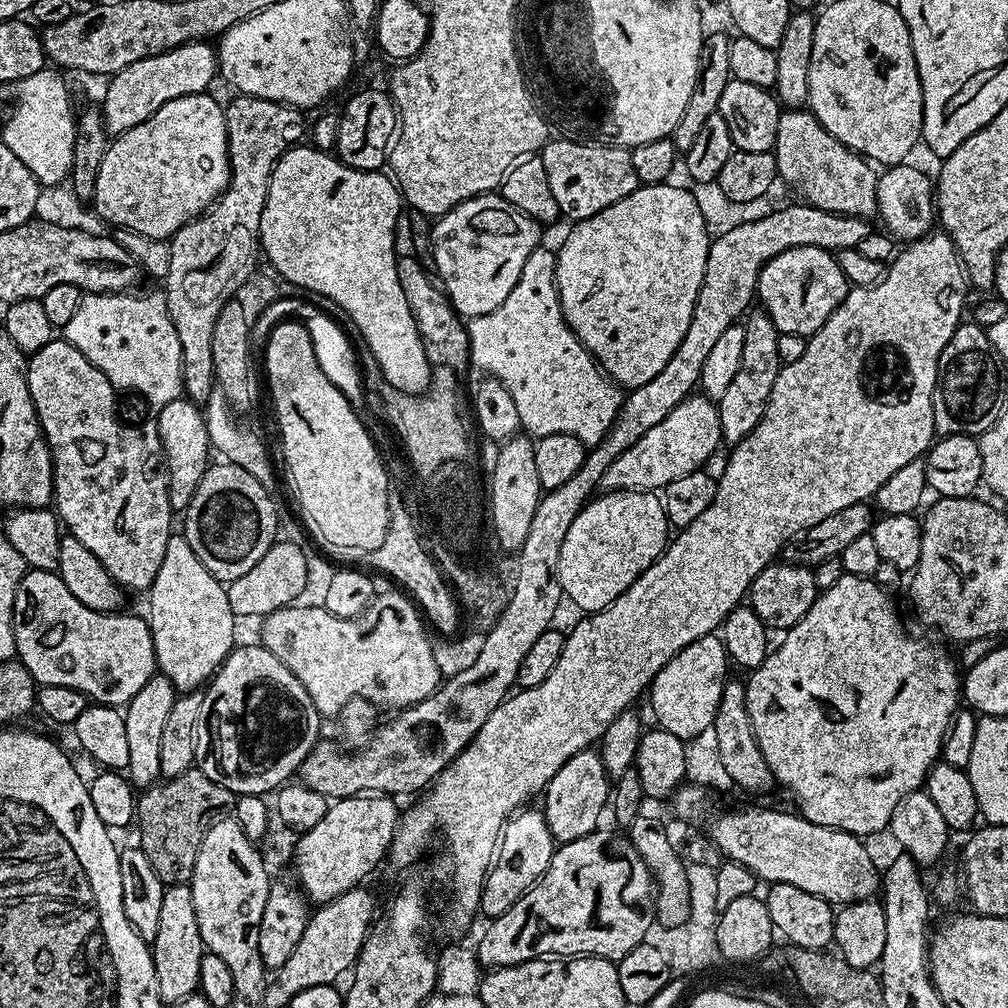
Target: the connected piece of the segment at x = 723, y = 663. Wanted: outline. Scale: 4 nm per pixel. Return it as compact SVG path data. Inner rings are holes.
M719 635L703 636L692 642L690 646L684 647L651 682L650 696L652 692L652 712L656 715L655 723L682 741L690 740L702 734L707 728L711 728L715 722L715 714L718 712L726 677L729 675L728 668L730 669L728 653L724 651L724 641Z

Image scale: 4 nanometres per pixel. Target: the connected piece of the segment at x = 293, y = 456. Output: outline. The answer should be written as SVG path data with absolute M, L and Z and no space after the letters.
M289 318L277 325L262 351L262 368L266 373L267 391L268 388L272 391L272 404L276 407L276 424L284 443L284 464L292 475L300 508L316 527L317 534L336 548L357 548L360 554L382 546L388 533L389 469L380 461L377 441L355 417L347 398L322 372L311 336L303 323Z

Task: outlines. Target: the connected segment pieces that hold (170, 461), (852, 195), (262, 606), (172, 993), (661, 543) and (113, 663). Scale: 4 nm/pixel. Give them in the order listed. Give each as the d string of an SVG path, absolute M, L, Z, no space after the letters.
M187 398L166 402L155 415L154 423L164 448L164 467L168 470L168 501L173 513L180 514L187 509L194 498L194 490L198 490L198 482L202 482L202 474L210 467L207 422L201 405Z
M788 110L778 122L776 135L776 171L781 181L800 188L807 203L818 210L839 216L877 215L876 181L878 172L859 152L839 144L808 110Z
M278 540L259 560L258 565L232 580L227 585L227 601L231 612L238 618L257 616L263 618L276 609L293 605L300 596L305 595L309 587L307 560L309 555L295 542Z
M188 884L165 887L162 910L158 914L156 935L151 937L152 961L158 974L158 994L165 1005L175 1006L179 1000L193 995L200 986L200 967L206 949L194 914L192 890Z
M608 490L600 495L589 499L574 522L570 522L556 571L563 595L572 598L584 614L601 612L611 600L621 596L663 554L670 540L668 515L664 512L663 499L656 492Z
M35 566L29 567L14 594L12 629L16 643L15 655L26 666L26 670L30 670L37 685L49 684L78 690L97 704L127 706L134 694L146 686L146 682L157 671L157 666L149 621L143 615L120 615L119 611L99 612L90 610L90 606L82 606L82 602L70 594L66 582L62 582L59 571L47 572Z

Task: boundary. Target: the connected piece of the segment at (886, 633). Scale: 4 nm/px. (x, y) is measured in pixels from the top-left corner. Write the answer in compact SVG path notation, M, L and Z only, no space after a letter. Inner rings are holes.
M843 575L830 586L821 591L810 610L792 628L783 633L784 641L773 647L768 656L751 673L746 680L745 704L749 711L750 722L757 738L757 744L769 764L769 770L775 777L775 783L781 788L789 788L794 799L800 803L799 815L818 826L840 828L861 838L869 838L876 828L887 829L891 822L892 811L898 806L901 797L908 792L925 787L928 771L941 759L944 739L952 725L954 715L962 704L962 672L957 661L952 660L940 648L927 644L924 640L915 640L908 636L900 616L896 613L896 604L872 578L866 576Z

